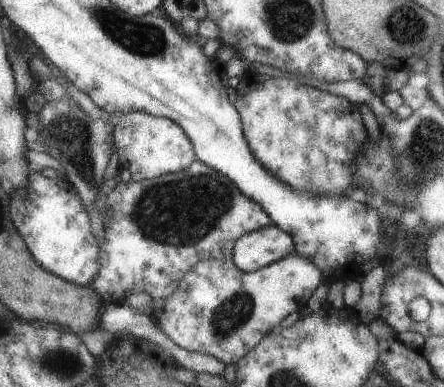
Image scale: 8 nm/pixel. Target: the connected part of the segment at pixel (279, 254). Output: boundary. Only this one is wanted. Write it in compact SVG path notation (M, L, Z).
M276 224L239 237L232 248L232 263L243 272L251 272L285 258L295 251L292 236Z

